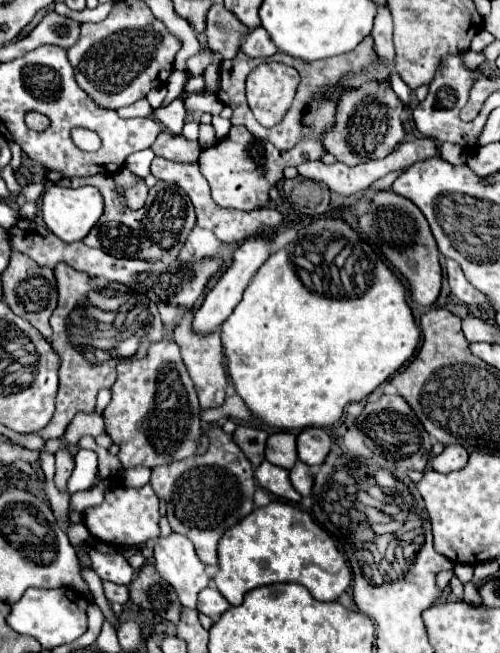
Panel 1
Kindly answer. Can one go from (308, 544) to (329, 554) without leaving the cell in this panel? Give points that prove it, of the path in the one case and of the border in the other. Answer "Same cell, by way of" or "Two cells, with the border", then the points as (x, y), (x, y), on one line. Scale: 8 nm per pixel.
Same cell, by way of (320, 558)

